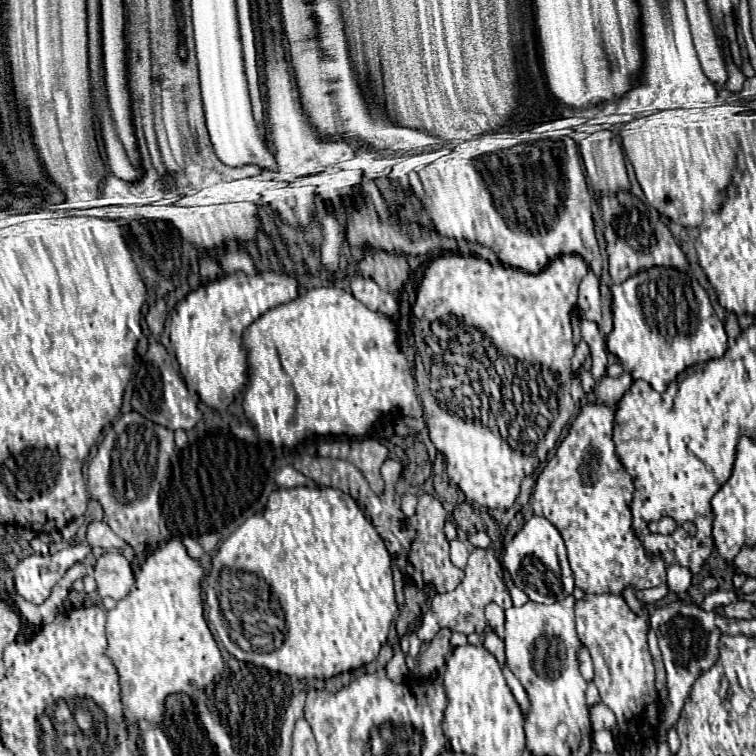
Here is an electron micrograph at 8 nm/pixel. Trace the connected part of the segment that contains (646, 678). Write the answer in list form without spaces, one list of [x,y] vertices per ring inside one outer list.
[[[586,595],[584,601],[576,601],[576,631],[582,645],[590,651],[594,663],[594,685],[600,691],[600,699],[616,715],[616,729],[612,735],[624,735],[634,741],[652,737],[658,727],[658,693],[654,687],[654,663],[648,649],[648,621],[626,605],[620,595]]]

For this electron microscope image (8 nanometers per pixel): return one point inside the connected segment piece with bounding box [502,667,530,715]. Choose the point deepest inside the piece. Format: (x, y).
(518, 691)

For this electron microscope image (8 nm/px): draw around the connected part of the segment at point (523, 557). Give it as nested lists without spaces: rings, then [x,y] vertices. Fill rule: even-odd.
[[[532,517],[526,521],[522,531],[510,541],[510,545],[504,549],[502,557],[504,567],[512,575],[512,581],[518,589],[522,589],[530,601],[534,603],[556,603],[572,595],[574,591],[574,573],[570,569],[564,541],[558,533],[558,529],[544,517]]]

